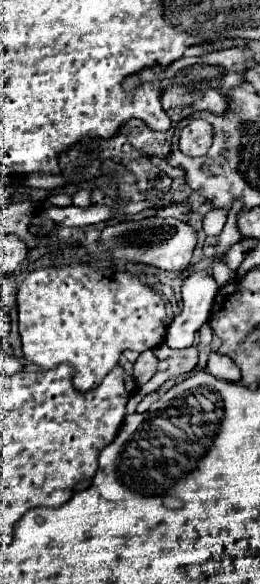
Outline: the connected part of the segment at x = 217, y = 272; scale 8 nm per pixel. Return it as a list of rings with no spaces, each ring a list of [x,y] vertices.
[[[214,261],[214,263],[212,263],[212,275],[214,275],[214,279],[216,279],[216,283],[218,283],[220,287],[236,279],[236,273],[234,273],[232,269],[228,269],[222,261]]]

